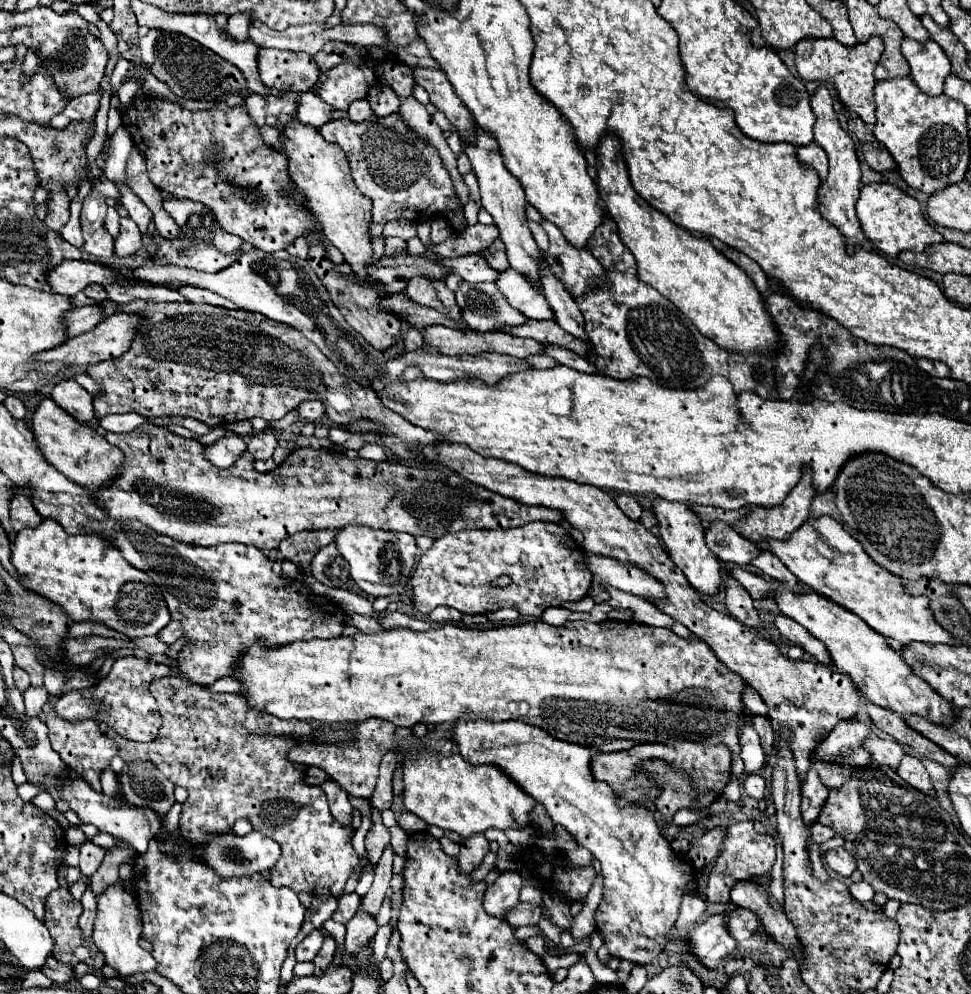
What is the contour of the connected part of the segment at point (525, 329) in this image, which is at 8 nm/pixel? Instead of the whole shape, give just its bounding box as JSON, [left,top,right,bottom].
[501,319,589,355]

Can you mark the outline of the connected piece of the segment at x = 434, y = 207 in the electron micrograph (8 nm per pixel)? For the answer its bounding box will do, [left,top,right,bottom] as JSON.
[319,113,467,237]

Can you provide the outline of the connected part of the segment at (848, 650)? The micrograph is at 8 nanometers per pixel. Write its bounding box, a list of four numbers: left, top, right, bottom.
[775,583,953,725]

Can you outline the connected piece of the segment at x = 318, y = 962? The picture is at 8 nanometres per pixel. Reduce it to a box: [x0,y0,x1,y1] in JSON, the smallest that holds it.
[313,937,337,977]

